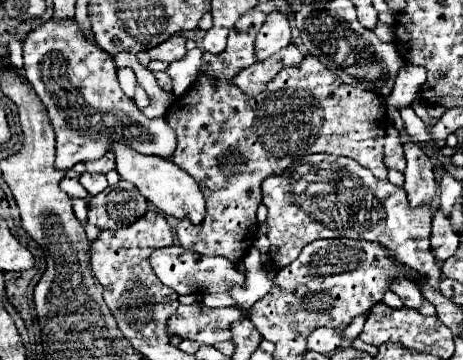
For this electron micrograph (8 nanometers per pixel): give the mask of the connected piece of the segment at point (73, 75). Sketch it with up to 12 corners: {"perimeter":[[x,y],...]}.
{"perimeter":[[75,18],[23,40],[55,166],[111,142],[169,158],[175,132],[141,116],[113,56]]}

